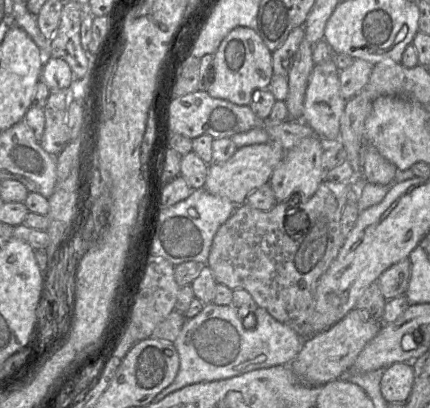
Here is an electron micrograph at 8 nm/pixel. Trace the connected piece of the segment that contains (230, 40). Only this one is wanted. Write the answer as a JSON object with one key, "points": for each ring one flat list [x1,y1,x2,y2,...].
{"points":[[236,27,223,39,213,55,213,66,215,77,207,93,239,106,249,106,253,92,268,89,273,76,272,52,259,34,248,27]]}

